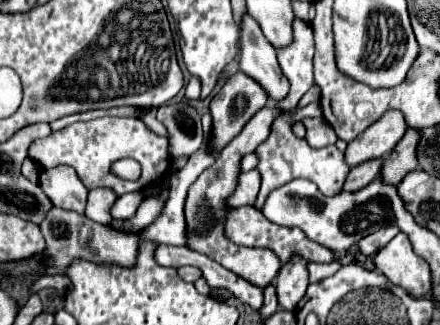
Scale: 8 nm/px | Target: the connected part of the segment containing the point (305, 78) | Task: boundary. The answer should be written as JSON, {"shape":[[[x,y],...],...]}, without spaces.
{"shape":[[[301,20],[293,22],[293,44],[283,48],[277,58],[279,66],[289,80],[289,94],[283,100],[277,100],[273,106],[279,112],[293,110],[301,96],[315,84],[313,80],[313,56],[315,56],[315,40],[313,28]]]}

